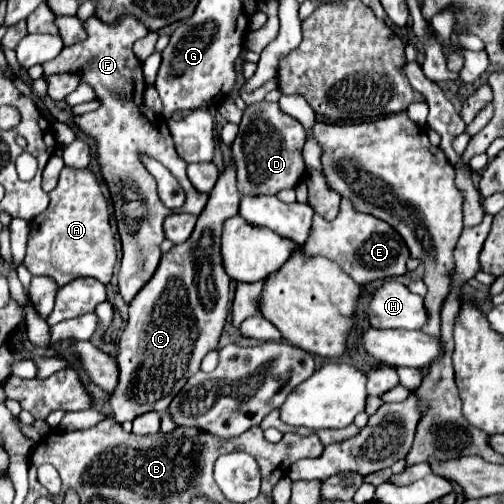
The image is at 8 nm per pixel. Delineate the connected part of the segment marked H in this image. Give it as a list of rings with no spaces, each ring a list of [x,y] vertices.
[[[390,279],[378,287],[368,305],[368,323],[376,329],[420,329],[426,323],[426,309],[420,295],[408,291],[406,285]]]

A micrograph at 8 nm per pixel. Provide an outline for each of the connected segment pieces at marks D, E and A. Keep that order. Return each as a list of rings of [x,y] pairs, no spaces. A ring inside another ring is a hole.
[[[260,101],[248,105],[240,123],[240,133],[232,145],[238,165],[238,191],[242,195],[276,195],[282,189],[296,187],[304,177],[302,147],[306,141],[304,127],[286,115],[278,103]]]
[[[340,205],[340,213],[334,221],[326,221],[320,215],[314,215],[312,235],[302,251],[310,257],[324,255],[336,261],[344,273],[348,273],[356,283],[364,285],[374,279],[386,279],[394,275],[404,275],[406,261],[410,257],[404,239],[384,221],[354,211],[350,205]]]
[[[64,167],[56,189],[50,193],[48,209],[30,221],[24,265],[34,277],[52,277],[56,285],[62,287],[78,277],[94,277],[108,285],[112,279],[114,263],[114,237],[110,231],[108,205],[100,191],[100,183],[90,169]]]

